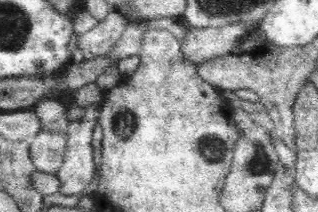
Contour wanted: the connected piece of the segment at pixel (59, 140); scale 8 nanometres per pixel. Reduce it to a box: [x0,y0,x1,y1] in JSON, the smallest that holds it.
[29,130,66,174]

